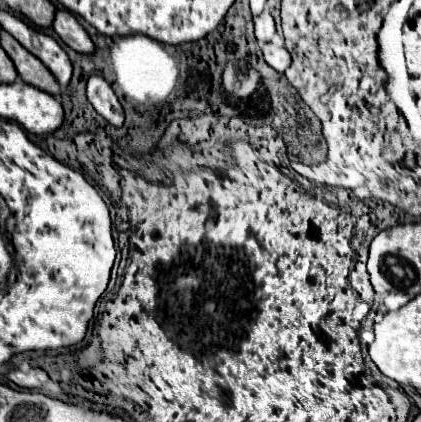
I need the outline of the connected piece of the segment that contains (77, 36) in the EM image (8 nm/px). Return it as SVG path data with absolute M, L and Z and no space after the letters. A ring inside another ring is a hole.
M68 10L56 12L52 28L64 40L64 44L70 46L72 50L76 50L80 54L94 54L96 46L94 46L90 34L82 28L82 24L76 20L76 16L72 16Z

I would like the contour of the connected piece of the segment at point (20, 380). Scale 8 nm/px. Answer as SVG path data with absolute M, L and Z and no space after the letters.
M16 368L16 370L12 370L12 372L8 374L8 378L10 378L16 386L28 388L28 390L40 390L40 388L50 380L50 376L46 374L46 370L42 370L42 368L30 368L28 372L22 372L20 368Z

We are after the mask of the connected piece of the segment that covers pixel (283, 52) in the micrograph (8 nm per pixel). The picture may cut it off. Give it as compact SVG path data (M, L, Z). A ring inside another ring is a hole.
M268 42L268 44L262 46L262 52L264 52L264 60L266 60L276 72L286 72L288 66L292 64L292 56L290 56L290 52L288 52L284 46L276 46L276 44Z

